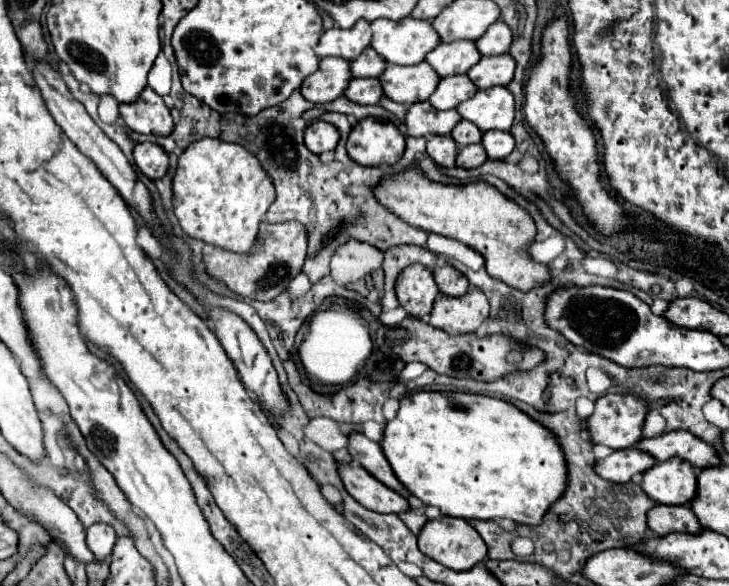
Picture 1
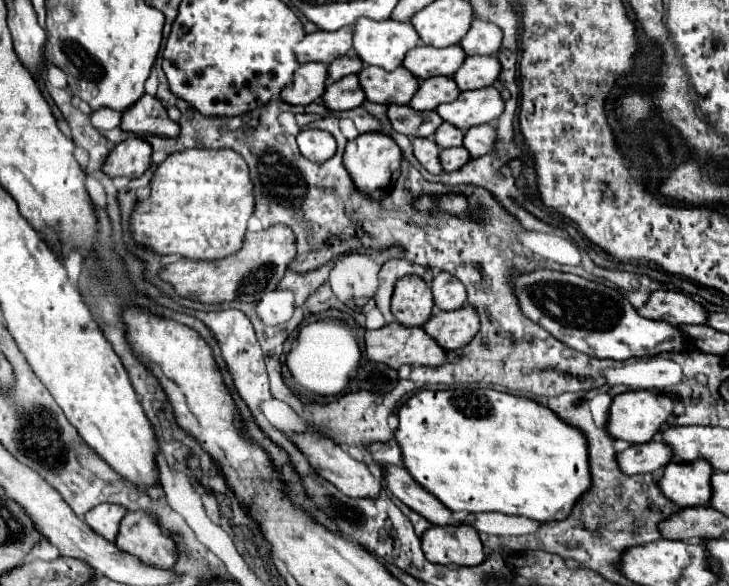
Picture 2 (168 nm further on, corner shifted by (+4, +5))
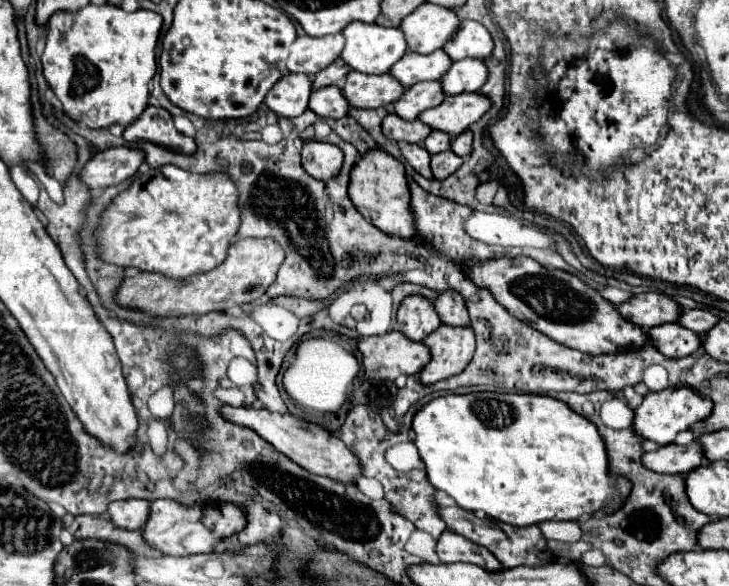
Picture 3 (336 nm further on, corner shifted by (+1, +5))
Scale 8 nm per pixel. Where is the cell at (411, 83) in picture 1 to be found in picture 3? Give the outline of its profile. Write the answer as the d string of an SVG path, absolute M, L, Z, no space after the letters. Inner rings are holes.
M351 71L345 79L345 95L349 105L353 107L387 107L395 103L403 93L405 87L393 79L393 75L365 75L361 71Z

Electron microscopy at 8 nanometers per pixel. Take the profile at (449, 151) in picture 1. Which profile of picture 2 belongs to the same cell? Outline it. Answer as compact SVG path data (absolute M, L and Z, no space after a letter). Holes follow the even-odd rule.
M416 137L412 141L412 149L414 149L414 157L420 161L420 165L428 171L428 173L442 173L442 167L438 163L438 153L440 147L432 141L432 139L424 139L424 137Z

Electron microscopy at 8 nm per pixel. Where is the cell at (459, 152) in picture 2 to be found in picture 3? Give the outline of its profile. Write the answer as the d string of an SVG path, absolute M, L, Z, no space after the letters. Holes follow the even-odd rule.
M443 151L431 157L431 167L433 167L433 175L435 179L443 181L447 179L451 173L455 173L461 167L463 159L459 155L455 155L453 151Z

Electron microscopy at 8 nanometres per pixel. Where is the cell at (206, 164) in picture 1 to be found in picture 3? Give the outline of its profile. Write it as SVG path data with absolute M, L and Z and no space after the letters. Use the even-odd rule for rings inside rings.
M163 165L135 177L133 185L113 199L103 213L97 241L101 259L109 263L185 279L221 265L239 227L239 191L225 171L199 175Z

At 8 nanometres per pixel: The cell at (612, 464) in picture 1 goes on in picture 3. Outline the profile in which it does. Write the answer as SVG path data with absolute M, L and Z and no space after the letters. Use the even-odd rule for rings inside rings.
M697 443L691 445L663 445L651 453L643 453L641 463L657 473L687 473L705 463L703 451Z

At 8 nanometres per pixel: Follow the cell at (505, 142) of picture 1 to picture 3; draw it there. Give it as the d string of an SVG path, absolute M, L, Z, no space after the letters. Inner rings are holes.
M463 131L459 137L453 139L453 151L461 157L471 155L473 151L473 133L471 131Z

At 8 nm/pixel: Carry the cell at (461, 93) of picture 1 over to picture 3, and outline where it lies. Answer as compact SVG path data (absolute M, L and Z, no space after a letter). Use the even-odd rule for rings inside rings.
M421 81L405 91L405 95L395 103L395 113L407 121L417 119L425 109L443 103L447 93L439 81Z

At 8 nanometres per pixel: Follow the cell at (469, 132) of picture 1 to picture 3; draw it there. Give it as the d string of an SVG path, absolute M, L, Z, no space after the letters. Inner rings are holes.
M431 131L429 133L429 137L425 139L425 149L431 153L431 155L435 155L435 153L441 153L441 151L447 151L447 149L451 149L451 135L449 133L445 133L445 131Z

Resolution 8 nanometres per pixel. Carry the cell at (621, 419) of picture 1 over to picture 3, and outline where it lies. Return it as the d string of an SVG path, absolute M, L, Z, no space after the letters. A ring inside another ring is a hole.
M667 387L663 391L655 391L655 393L647 393L643 397L643 403L633 409L633 431L649 441L655 441L659 445L667 445L673 443L675 435L679 431L689 429L693 423L703 421L709 411L711 411L713 403L701 395L697 395L693 389L689 387Z

